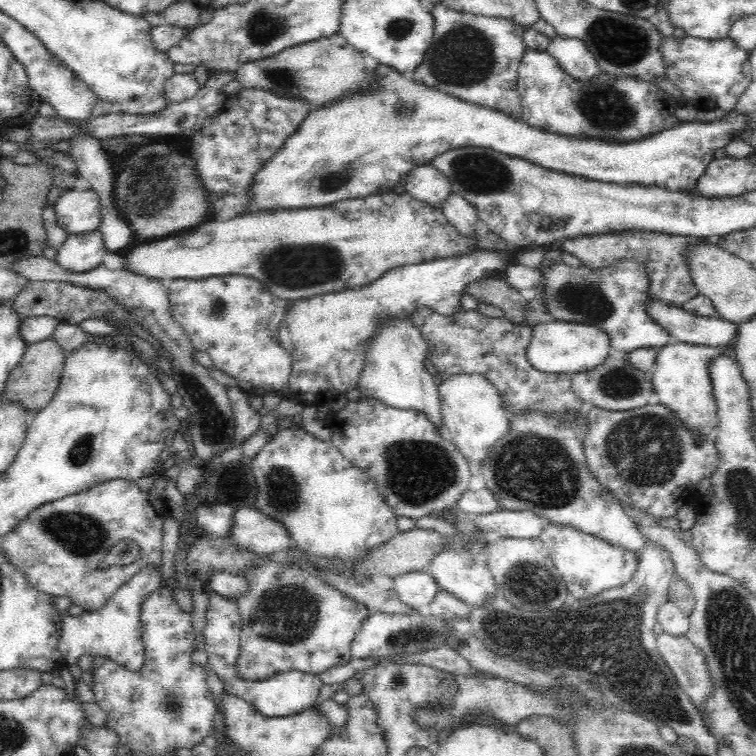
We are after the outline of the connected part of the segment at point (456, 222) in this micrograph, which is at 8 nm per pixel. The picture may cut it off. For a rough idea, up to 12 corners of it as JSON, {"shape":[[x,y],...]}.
{"shape":[[450,193],[441,211],[463,236],[476,234],[476,209]]}

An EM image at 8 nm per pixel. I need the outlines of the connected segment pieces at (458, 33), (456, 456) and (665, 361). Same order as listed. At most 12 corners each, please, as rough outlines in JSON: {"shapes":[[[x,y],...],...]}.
{"shapes":[[[435,4],[412,80],[520,120],[525,30]],[[365,396],[328,440],[396,516],[455,511],[466,458],[423,412]],[[668,342],[652,368],[655,401],[714,439],[711,360],[735,349]]]}

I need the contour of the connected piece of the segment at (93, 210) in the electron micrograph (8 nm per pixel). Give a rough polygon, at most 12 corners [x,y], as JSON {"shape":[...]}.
{"shape":[[92,189],[62,191],[56,222],[68,235],[94,232],[101,204]]}

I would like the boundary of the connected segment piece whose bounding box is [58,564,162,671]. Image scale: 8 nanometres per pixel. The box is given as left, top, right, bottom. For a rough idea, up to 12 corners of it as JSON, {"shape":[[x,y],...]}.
{"shape":[[161,566],[141,568],[99,610],[62,622],[67,667],[104,657],[143,667],[142,602]]}

